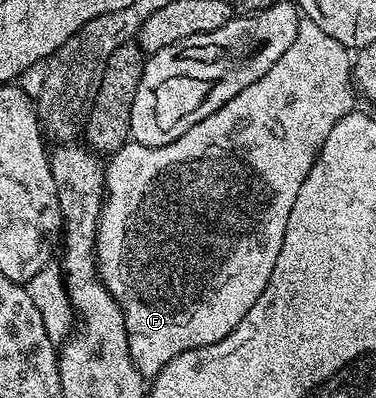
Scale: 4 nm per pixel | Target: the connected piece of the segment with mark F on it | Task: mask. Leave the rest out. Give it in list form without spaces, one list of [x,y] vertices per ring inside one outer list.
[[[308,19],[298,20],[295,43],[283,51],[283,59],[263,75],[251,87],[247,87],[235,99],[231,99],[219,111],[207,115],[195,127],[191,127],[179,139],[167,143],[165,147],[151,147],[147,150],[149,157],[161,157],[168,153],[181,153],[178,157],[169,157],[158,165],[153,165],[145,174],[129,173],[128,152],[118,151],[112,154],[105,171],[105,188],[107,198],[101,210],[101,219],[97,222],[95,238],[95,261],[99,266],[99,280],[108,289],[110,296],[121,307],[125,317],[125,330],[129,340],[129,358],[136,363],[142,377],[156,377],[162,367],[173,357],[187,352],[189,349],[201,349],[204,345],[213,345],[216,341],[228,335],[253,305],[263,295],[267,283],[271,279],[271,271],[275,267],[275,259],[279,259],[279,251],[283,247],[283,235],[287,231],[287,219],[291,215],[291,207],[295,207],[295,195],[299,195],[299,187],[303,187],[303,179],[313,166],[313,160],[320,153],[327,135],[331,135],[331,127],[348,113],[354,112],[353,93],[355,85],[351,80],[351,53],[343,43],[331,39],[315,23]]]

